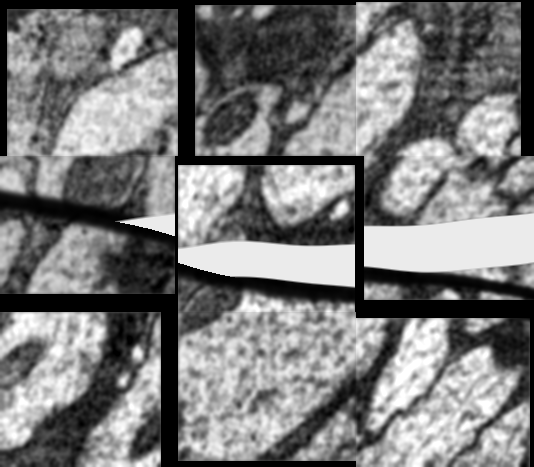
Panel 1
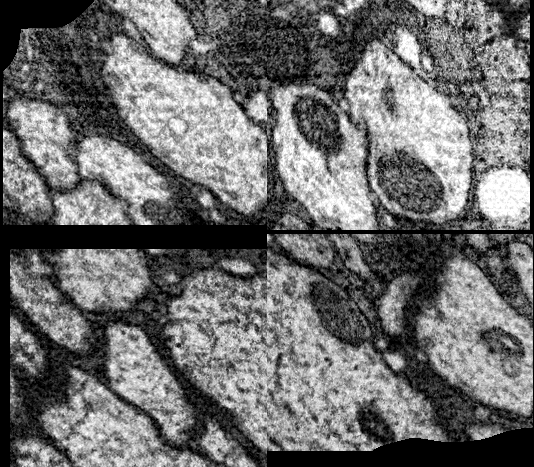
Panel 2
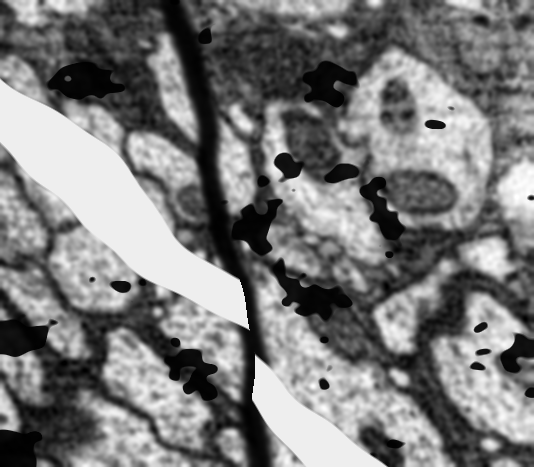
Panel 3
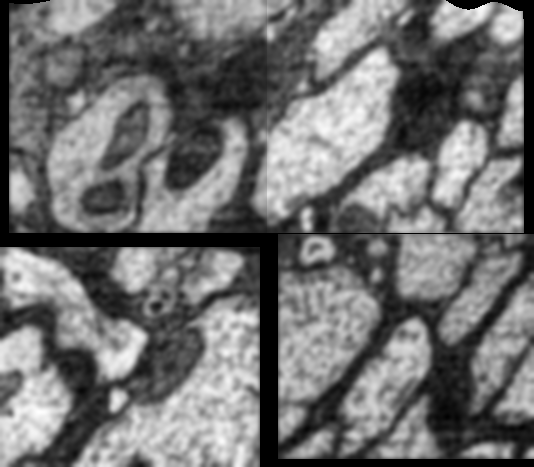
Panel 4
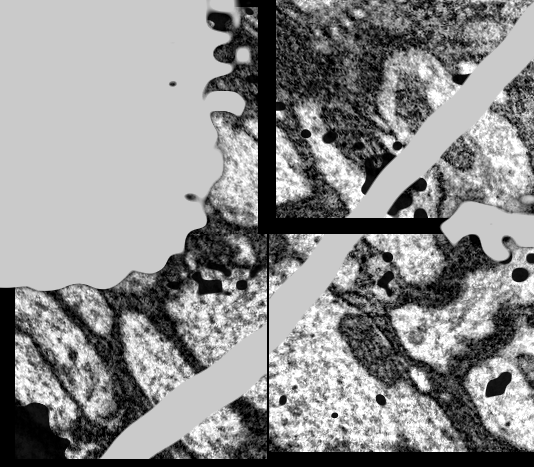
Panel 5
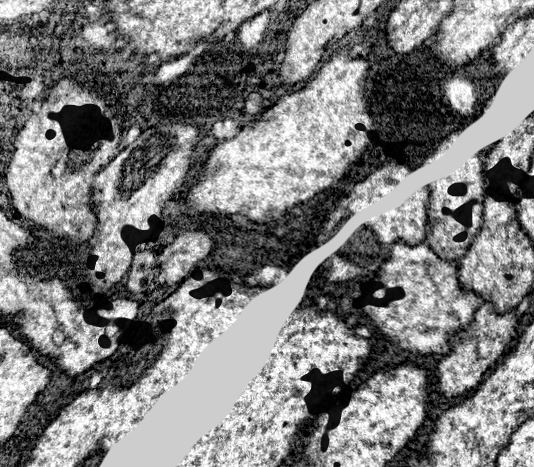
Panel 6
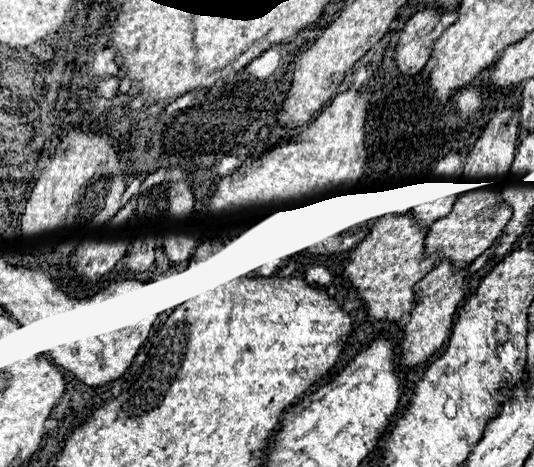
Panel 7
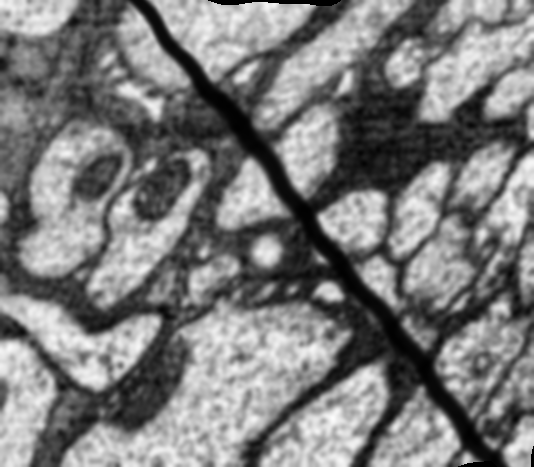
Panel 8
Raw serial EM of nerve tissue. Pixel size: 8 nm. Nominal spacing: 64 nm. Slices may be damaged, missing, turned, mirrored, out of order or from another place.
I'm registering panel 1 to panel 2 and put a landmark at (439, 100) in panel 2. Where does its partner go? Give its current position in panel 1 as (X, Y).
(80, 109)

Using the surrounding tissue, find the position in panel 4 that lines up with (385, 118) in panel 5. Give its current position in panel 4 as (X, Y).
(156, 146)

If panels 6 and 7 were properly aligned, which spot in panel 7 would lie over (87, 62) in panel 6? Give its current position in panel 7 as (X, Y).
(105, 92)

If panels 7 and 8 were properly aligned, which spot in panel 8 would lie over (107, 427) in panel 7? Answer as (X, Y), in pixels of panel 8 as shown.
(108, 433)

